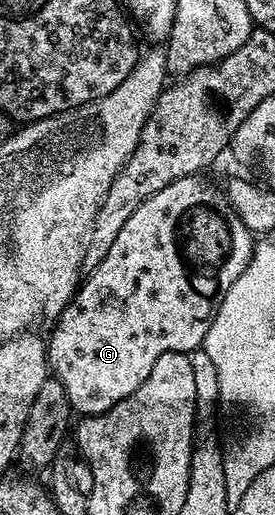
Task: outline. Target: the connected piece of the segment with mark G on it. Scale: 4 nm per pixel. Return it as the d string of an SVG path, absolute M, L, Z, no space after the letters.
M195 175L176 179L163 190L140 203L140 207L137 207L136 211L128 216L128 221L124 223L119 235L113 240L108 255L104 255L104 259L95 269L89 270L87 277L90 278L87 281L85 278L79 284L74 300L67 303L66 310L58 316L57 321L53 322L54 334L48 337L48 369L55 379L64 383L68 403L75 414L95 417L97 413L103 413L116 407L116 403L120 403L120 399L128 399L128 395L132 395L132 391L136 391L136 387L140 387L140 383L144 383L144 379L148 379L148 374L151 373L160 354L176 351L189 355L199 348L202 340L208 335L210 321L214 318L214 313L224 299L228 287L232 287L232 283L236 283L236 279L240 279L244 267L248 267L248 263L256 256L255 234L251 233L250 228L243 223L240 215L236 215L225 192L219 186L217 189L212 182L205 181L204 177Z

